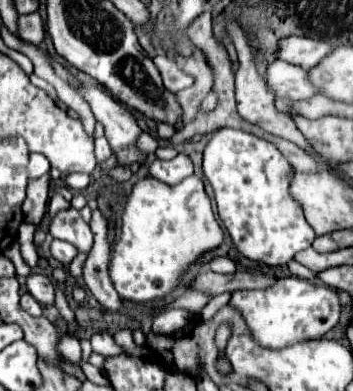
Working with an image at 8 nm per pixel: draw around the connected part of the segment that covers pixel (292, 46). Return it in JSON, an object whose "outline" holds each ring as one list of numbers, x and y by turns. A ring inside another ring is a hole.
{"outline":[[284,37,282,41,278,41,278,59,304,69,318,65,330,51,332,51,332,45,320,39]]}

